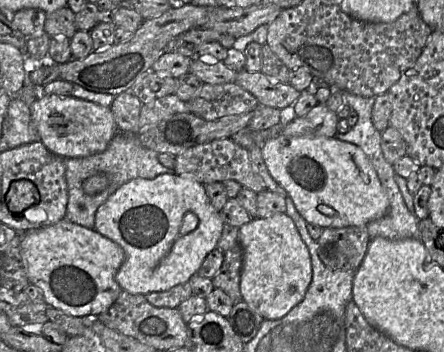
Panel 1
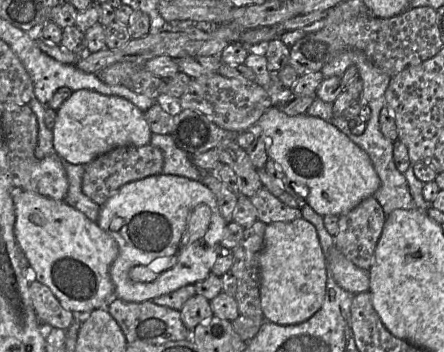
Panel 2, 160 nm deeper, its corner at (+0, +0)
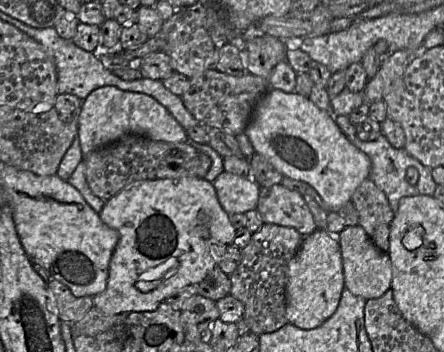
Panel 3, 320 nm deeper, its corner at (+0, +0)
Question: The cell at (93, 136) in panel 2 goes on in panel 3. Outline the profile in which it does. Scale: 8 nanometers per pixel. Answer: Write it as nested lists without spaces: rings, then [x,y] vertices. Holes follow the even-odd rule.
[[[104,86],[93,90],[79,107],[78,133],[83,156],[100,149],[126,135],[143,136],[154,141],[188,142],[186,130],[153,97],[114,86]]]

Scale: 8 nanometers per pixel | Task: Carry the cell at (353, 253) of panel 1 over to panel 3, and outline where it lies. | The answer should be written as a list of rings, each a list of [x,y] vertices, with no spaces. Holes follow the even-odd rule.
[[[369,177],[356,189],[351,201],[359,215],[358,225],[379,250],[388,253],[390,228],[395,213],[385,193]]]

